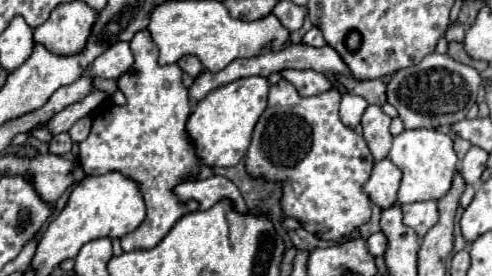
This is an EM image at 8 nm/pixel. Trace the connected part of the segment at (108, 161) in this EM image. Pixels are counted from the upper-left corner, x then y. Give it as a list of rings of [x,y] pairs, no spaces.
[[[139,31],[133,37],[131,51],[135,55],[133,67],[137,69],[137,75],[121,75],[117,81],[117,87],[127,97],[127,103],[103,107],[95,115],[91,133],[85,141],[81,141],[79,151],[79,159],[87,175],[119,171],[141,185],[147,217],[135,231],[121,239],[123,251],[155,247],[183,215],[197,211],[197,201],[181,203],[173,189],[183,181],[195,181],[201,173],[201,159],[197,157],[195,145],[185,127],[191,115],[191,105],[187,87],[181,83],[183,71],[175,63],[157,63],[157,47],[153,47],[147,31]]]

